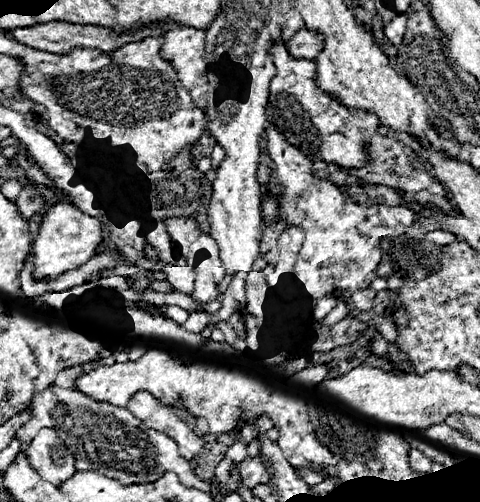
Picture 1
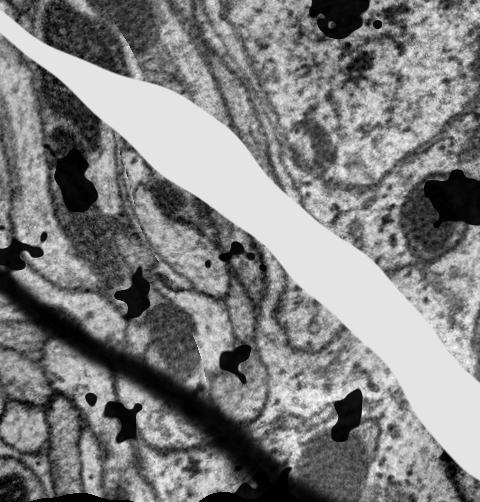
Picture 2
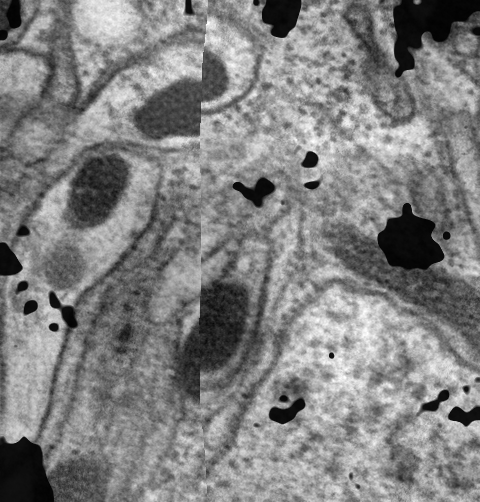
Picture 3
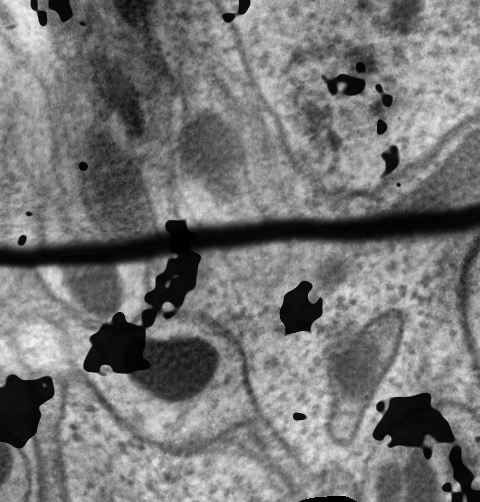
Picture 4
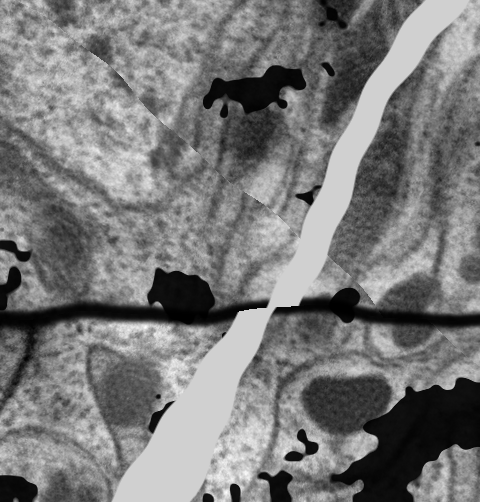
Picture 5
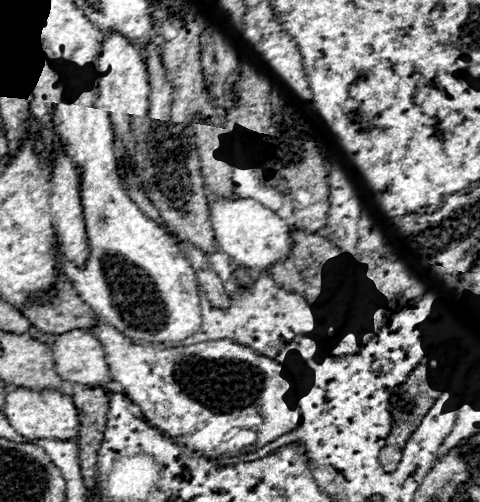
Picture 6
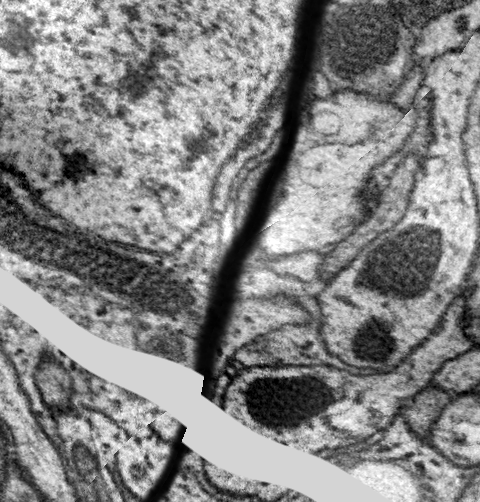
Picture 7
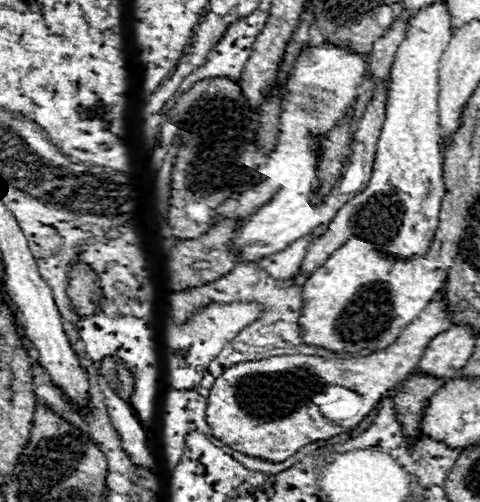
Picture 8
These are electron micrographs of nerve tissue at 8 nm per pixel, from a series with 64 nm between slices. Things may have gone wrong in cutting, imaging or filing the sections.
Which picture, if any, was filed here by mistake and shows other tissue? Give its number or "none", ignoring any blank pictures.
1

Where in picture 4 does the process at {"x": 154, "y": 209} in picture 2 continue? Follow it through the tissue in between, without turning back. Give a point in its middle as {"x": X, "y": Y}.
{"x": 215, "y": 214}

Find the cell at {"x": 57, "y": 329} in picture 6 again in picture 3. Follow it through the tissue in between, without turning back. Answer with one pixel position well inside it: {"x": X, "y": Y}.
{"x": 10, "y": 184}

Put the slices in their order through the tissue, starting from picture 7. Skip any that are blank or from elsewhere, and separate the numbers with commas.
7, 8, 3, 6, 4, 5, 2

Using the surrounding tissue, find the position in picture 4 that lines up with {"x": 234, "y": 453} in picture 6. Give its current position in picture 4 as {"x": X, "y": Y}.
{"x": 187, "y": 440}

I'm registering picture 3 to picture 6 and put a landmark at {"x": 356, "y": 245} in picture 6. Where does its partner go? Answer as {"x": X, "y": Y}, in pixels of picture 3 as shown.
{"x": 301, "y": 211}

